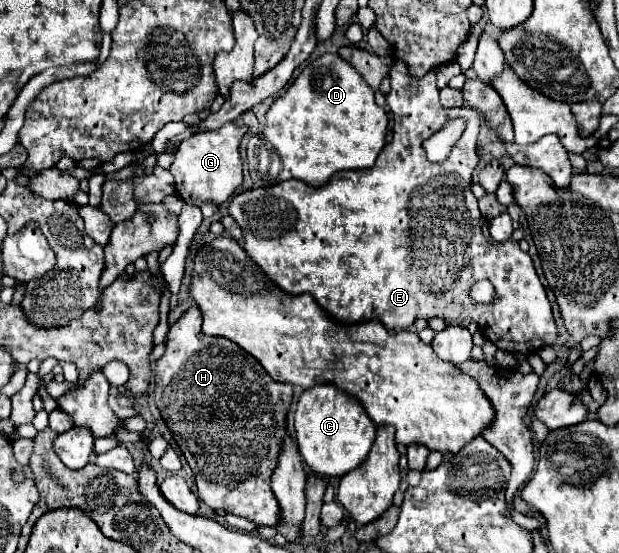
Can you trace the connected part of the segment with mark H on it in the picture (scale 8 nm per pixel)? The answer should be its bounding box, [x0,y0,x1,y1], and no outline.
[156,304,292,528]

